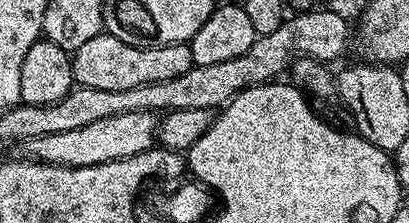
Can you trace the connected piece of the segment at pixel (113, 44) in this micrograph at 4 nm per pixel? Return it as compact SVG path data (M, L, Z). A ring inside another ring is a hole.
M105 33L92 37L92 41L84 41L84 45L80 45L80 49L76 49L72 53L72 62L75 84L79 87L91 87L92 89L136 89L140 85L148 85L156 81L172 81L172 77L180 77L180 73L188 73L188 69L194 66L189 43L137 47L120 41L120 37L112 37Z

